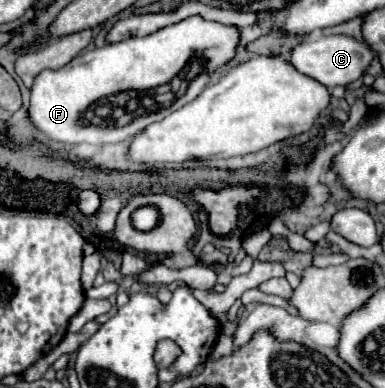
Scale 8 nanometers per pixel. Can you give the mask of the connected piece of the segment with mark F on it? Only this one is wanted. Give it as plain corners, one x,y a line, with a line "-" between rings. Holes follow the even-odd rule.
190,16
154,34
142,38
128,38
116,44
94,48
82,56
76,56
72,62
68,62
64,68
56,72
40,72
40,76
36,76
32,84
32,98
28,110
30,120
36,124
36,128
46,132
48,138
64,144
88,142
104,146
130,140
144,132
148,124
164,120
174,110
198,98
204,86
208,86
210,76
236,56
240,40
242,30
234,24
222,24
206,20
202,16
-
176,76
186,76
184,80
188,82
188,90
170,108
146,114
146,118
132,120
130,124
120,128
92,126
84,120
86,110
100,98
108,98
112,94
126,90
150,90
166,82
172,82
172,78

